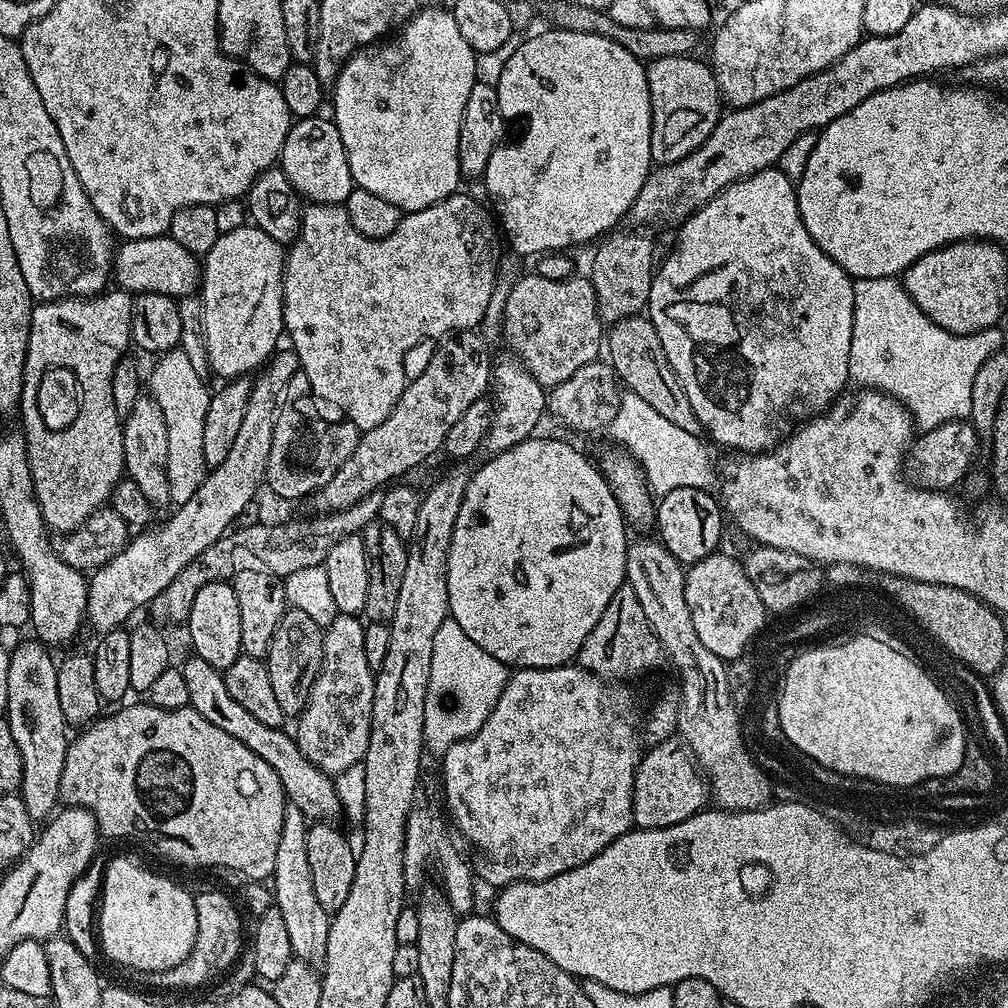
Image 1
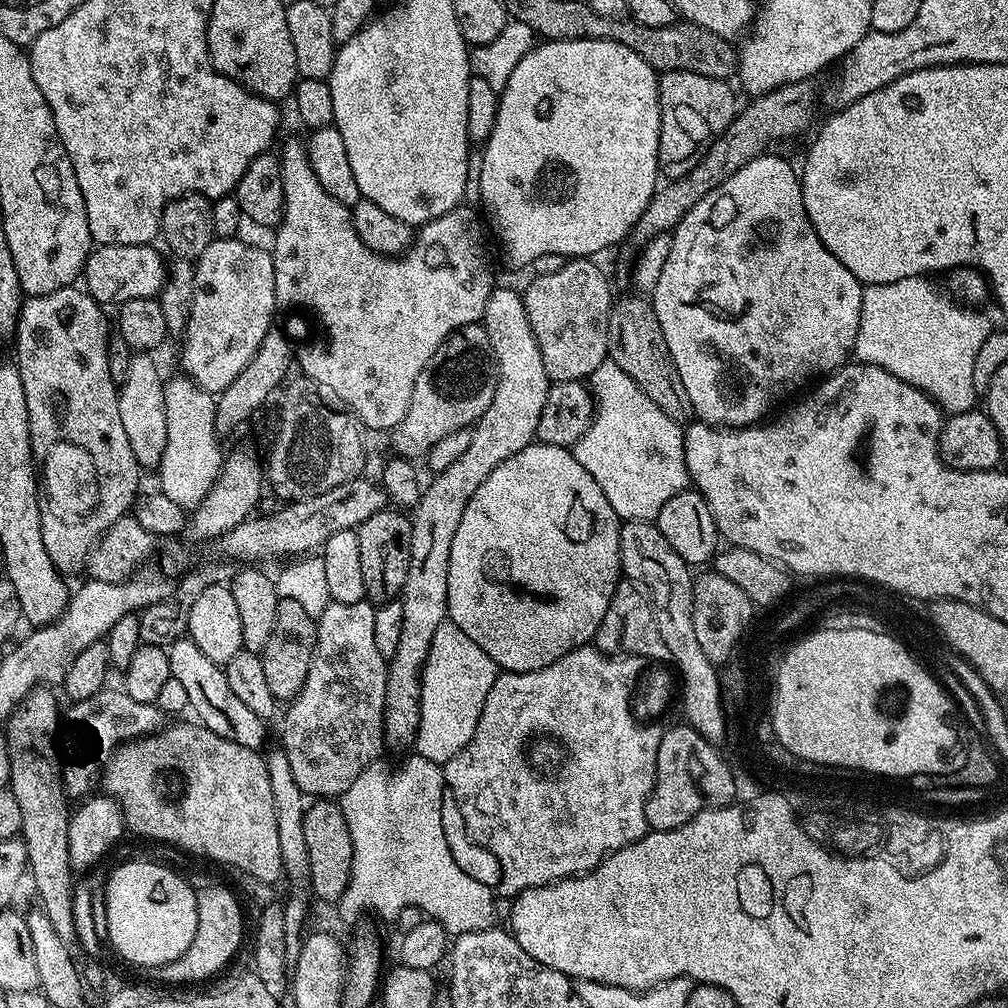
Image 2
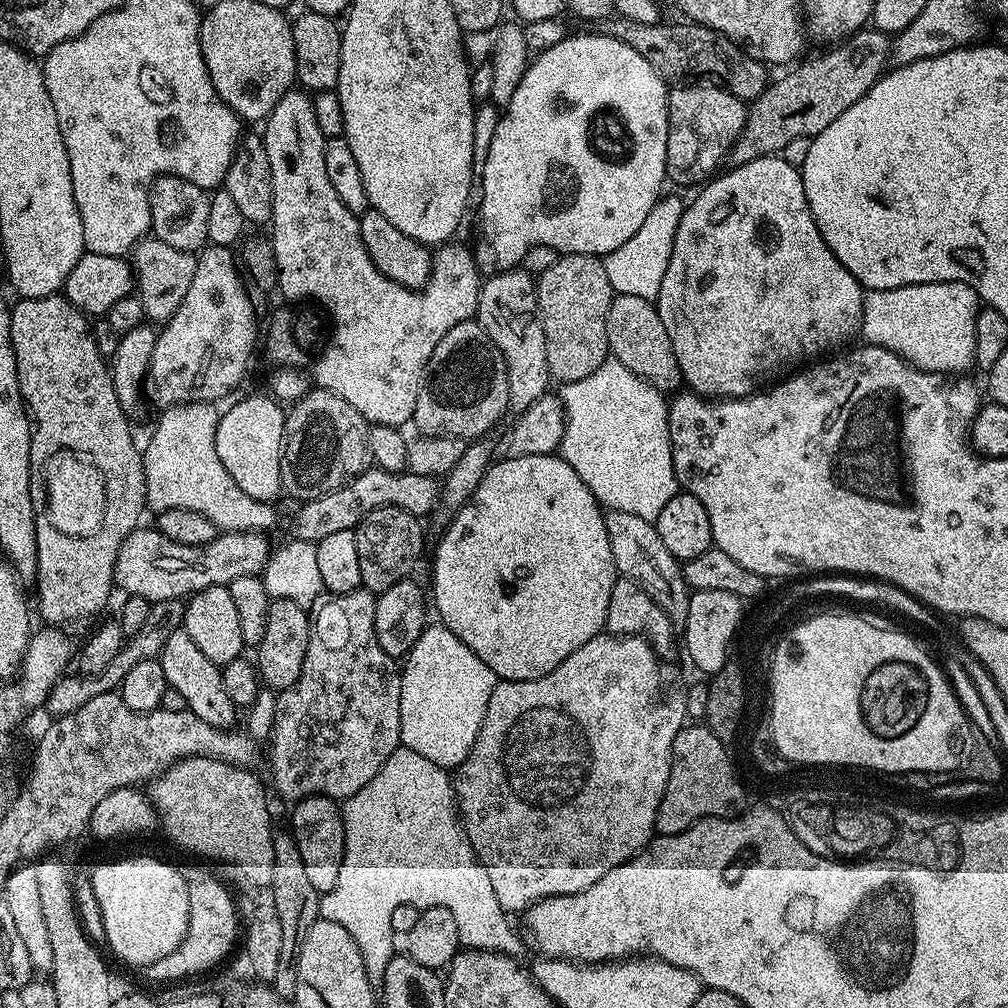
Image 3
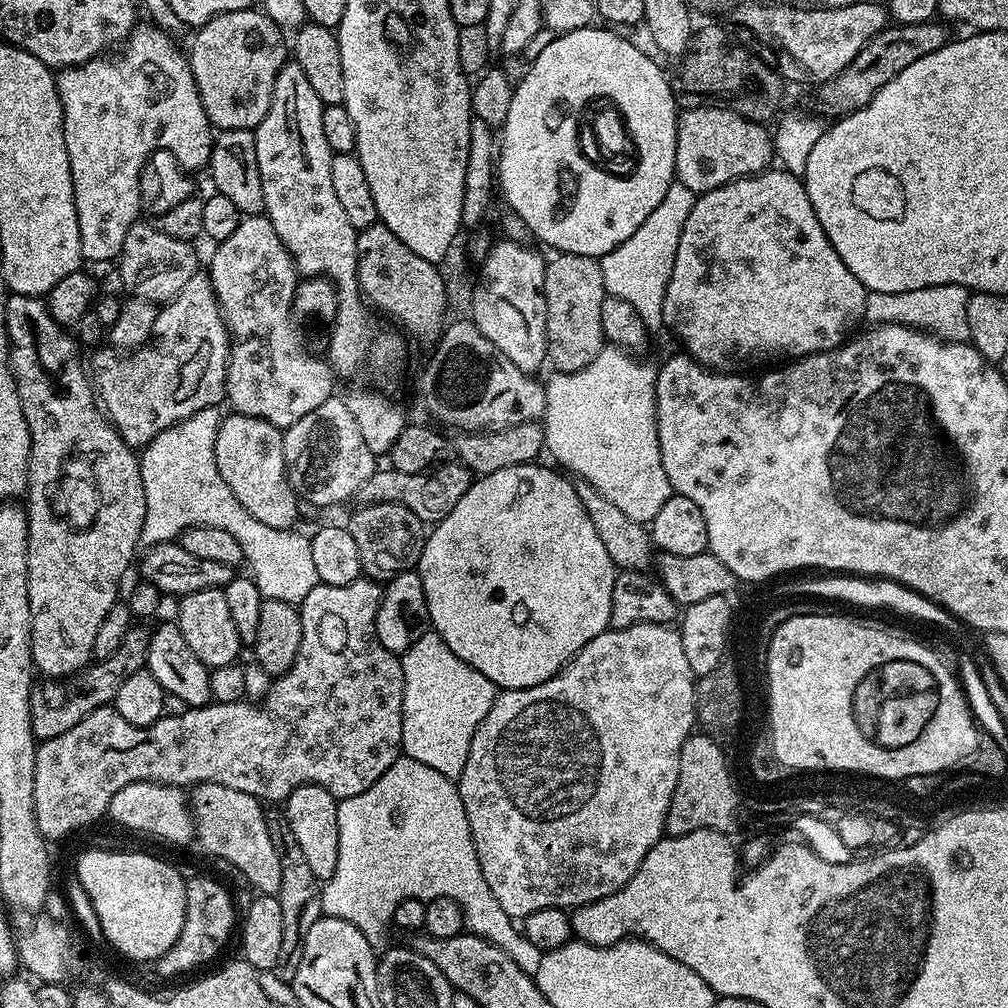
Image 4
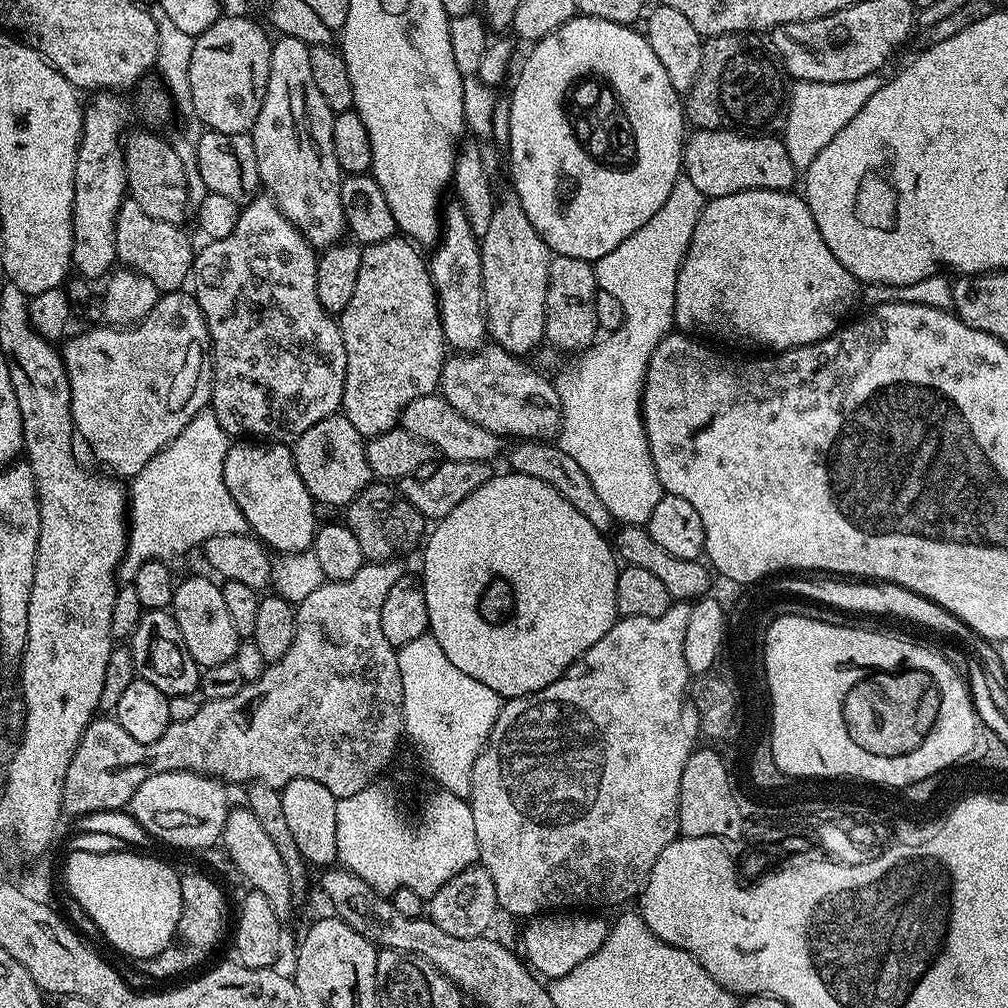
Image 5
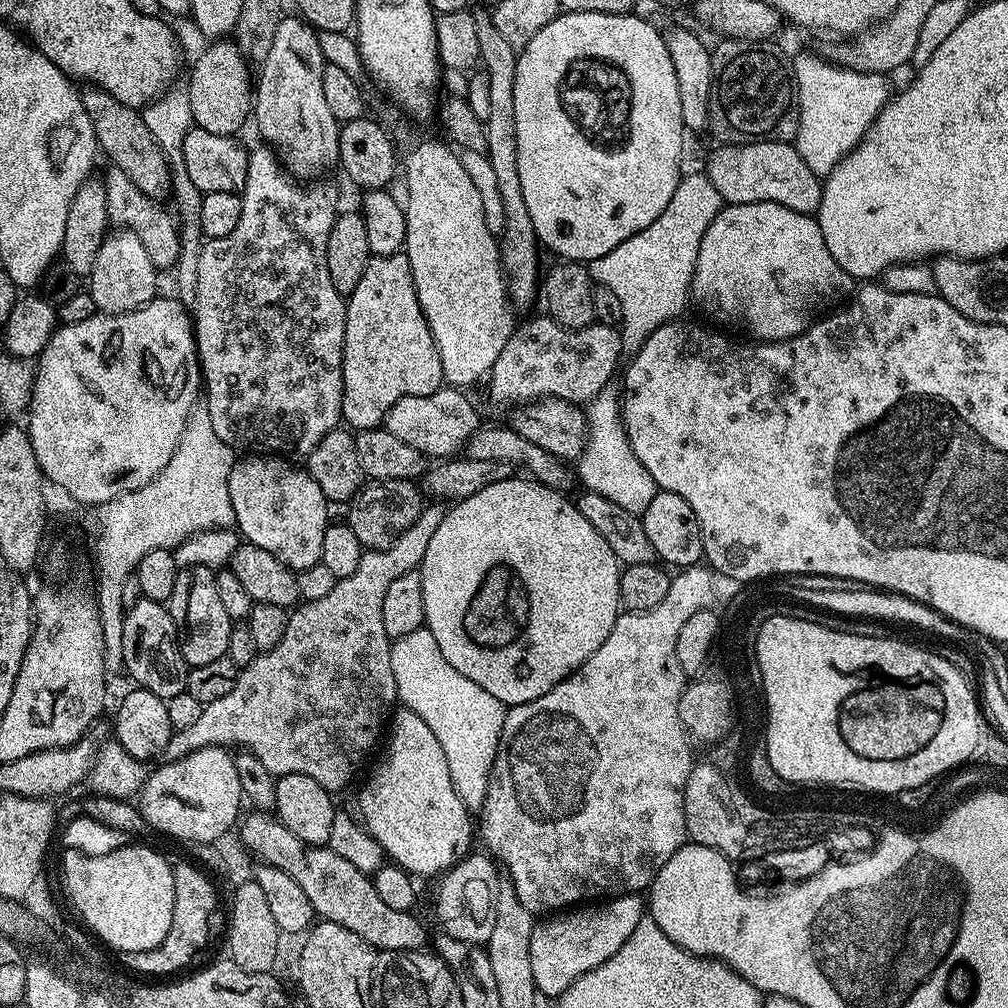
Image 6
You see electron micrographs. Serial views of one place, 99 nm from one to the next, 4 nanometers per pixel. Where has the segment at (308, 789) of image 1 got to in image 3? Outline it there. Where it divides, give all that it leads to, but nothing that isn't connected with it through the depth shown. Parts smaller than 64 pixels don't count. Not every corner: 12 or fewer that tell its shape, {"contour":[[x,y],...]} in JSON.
{"contour":[[188,635],[166,638],[158,657],[188,711],[215,728],[238,715],[220,677]]}

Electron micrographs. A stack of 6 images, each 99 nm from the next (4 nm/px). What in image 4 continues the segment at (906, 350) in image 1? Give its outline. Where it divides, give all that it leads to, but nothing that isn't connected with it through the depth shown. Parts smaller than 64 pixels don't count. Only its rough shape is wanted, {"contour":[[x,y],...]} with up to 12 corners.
{"contour":[[969,289],[869,292],[873,325],[905,324],[964,342]]}

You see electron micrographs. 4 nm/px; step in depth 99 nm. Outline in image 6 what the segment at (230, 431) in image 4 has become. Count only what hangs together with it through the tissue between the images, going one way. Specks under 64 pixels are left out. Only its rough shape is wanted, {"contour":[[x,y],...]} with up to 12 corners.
{"contour":[[276,454],[237,459],[247,543],[293,572],[320,563],[330,502]]}

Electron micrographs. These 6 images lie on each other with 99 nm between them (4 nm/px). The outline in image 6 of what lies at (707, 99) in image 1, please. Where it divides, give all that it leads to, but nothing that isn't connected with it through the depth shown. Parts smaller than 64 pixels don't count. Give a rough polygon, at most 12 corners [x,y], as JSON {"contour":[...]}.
{"contour":[[795,143],[726,144],[706,175],[725,205],[809,214],[821,177]]}

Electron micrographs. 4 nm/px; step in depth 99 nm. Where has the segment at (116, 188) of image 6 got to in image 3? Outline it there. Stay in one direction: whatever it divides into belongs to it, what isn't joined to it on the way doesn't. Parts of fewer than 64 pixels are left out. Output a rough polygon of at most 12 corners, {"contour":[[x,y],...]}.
{"contour":[[145,238],[132,249],[134,292],[145,317],[167,324],[196,256]]}

